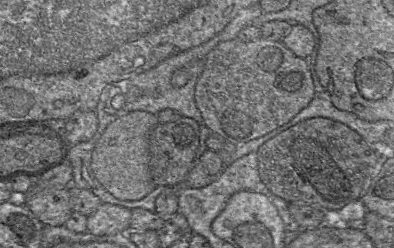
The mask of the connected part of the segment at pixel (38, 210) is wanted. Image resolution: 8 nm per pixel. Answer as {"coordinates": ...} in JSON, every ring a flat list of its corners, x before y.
{"coordinates":[[34,180,33,186,25,194,24,205,39,221,50,226,64,225,72,212,66,187,36,189]]}

